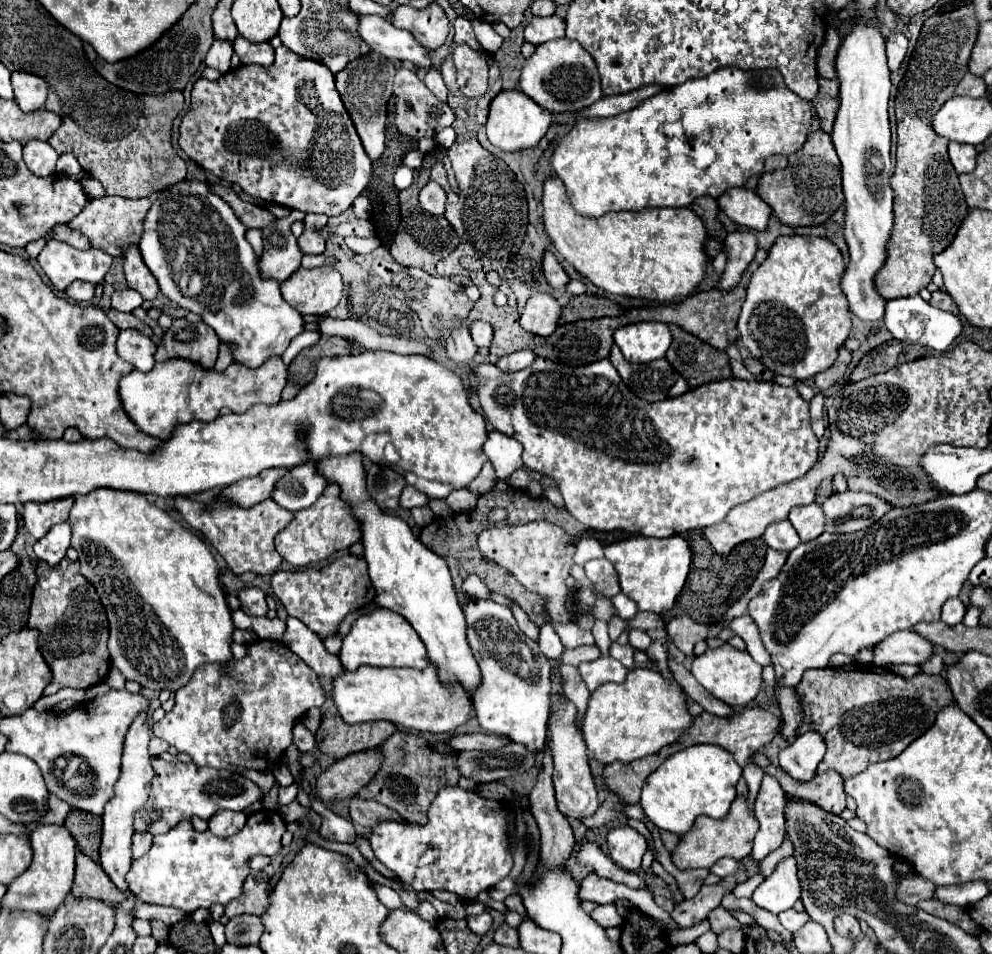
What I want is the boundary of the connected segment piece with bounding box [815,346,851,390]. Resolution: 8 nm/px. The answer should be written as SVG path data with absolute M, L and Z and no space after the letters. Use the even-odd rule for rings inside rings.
M841 346L835 364L833 364L829 370L819 372L819 374L815 376L817 388L819 388L819 390L827 390L827 388L839 384L839 382L843 380L843 376L845 376L845 370L847 370L847 364L849 364L849 362L851 362L851 352Z

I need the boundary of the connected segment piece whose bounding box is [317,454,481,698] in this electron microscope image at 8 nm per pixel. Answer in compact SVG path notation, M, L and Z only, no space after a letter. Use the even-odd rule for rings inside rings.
M347 454L347 456L339 456L339 458L323 458L317 464L319 474L323 474L327 480L337 482L341 486L341 496L353 506L355 516L361 520L361 530L363 530L363 546L365 546L365 554L363 558L369 564L369 578L371 584L377 592L377 604L383 608L389 608L397 614L401 614L419 634L419 638L423 640L423 644L427 646L427 656L429 656L429 664L437 670L437 676L441 680L443 686L461 686L463 692L473 698L475 690L481 684L481 670L477 666L477 660L473 656L473 650L467 642L467 634L465 634L465 616L463 610L457 602L455 590L453 590L453 582L451 582L451 574L449 568L445 564L443 558L439 558L435 552L427 550L419 540L413 538L411 528L407 526L407 522L383 514L375 502L371 502L371 498L367 498L367 488L365 488L365 468L363 468L363 456L361 454Z

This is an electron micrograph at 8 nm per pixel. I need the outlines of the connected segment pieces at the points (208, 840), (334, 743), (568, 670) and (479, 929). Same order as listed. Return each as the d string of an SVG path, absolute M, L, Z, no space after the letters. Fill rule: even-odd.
M275 810L253 812L249 814L245 828L229 838L215 838L209 830L197 832L189 820L183 820L167 834L153 838L149 852L131 864L127 884L139 900L181 908L187 914L197 908L211 908L213 904L227 906L243 894L243 882L251 871L249 860L255 854L275 856L281 850L286 827L280 818Z
M329 706L321 716L321 726L315 734L315 742L323 754L339 760L353 752L377 748L393 734L395 734L393 722L347 724L343 722L343 718L339 718L335 706Z
M561 664L559 666L561 670L561 676L563 676L563 690L565 690L565 696L575 704L577 708L577 718L575 718L575 726L581 728L583 724L583 716L585 716L585 710L587 710L587 704L589 704L589 690L585 686L585 682L581 680L581 674L579 674L579 668L575 666L569 666L569 664Z
M477 914L477 916L467 916L467 926L475 934L485 934L491 928L491 916L489 914Z

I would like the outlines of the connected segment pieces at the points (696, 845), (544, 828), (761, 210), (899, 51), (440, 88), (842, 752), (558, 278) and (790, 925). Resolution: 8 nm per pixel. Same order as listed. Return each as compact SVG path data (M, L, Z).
M747 794L737 796L729 808L727 816L723 816L719 820L709 818L709 816L699 816L695 820L695 826L685 836L681 836L681 842L677 844L677 848L671 854L671 860L679 870L687 870L687 868L711 868L713 862L717 862L723 856L729 856L735 860L745 858L751 854L753 838L755 838L757 830L759 830L759 822L757 822L753 810L749 808Z
M549 746L543 748L539 780L537 780L537 786L529 794L529 812L533 814L533 818L539 826L539 832L541 832L541 860L543 860L543 866L547 868L547 866L565 864L565 860L569 858L569 854L575 846L575 838L573 838L573 830L571 830L567 818L557 810L555 790L553 790L553 754L551 754Z
M731 188L717 200L717 204L725 216L739 226L759 232L767 228L771 208L753 190Z
M893 32L887 38L887 60L889 60L889 70L891 72L899 70L905 54L907 54L907 38L903 34Z
M429 70L425 74L425 86L441 100L441 102L447 102L447 86L441 78L441 74L437 70Z
M851 662L841 668L821 668L821 670L807 670L803 680L797 684L797 694L803 702L805 718L799 728L799 734L807 730L817 730L823 734L827 742L827 754L817 768L817 774L827 770L835 770L841 774L843 780L867 770L869 764L891 760L899 756L913 740L923 736L933 724L937 714L945 706L953 706L955 698L945 682L943 676L927 676L917 674L913 678L901 678L893 672L879 668L875 664L861 664Z
M547 252L543 256L543 272L545 272L545 278L547 282L553 286L553 288L565 288L569 284L569 276L567 272L563 270L563 266L557 262L557 258Z
M791 908L791 910L785 910L785 912L779 912L777 916L779 916L779 922L783 924L783 928L789 930L789 932L799 930L799 928L809 920L807 912L797 912L797 910L793 910L793 908Z

